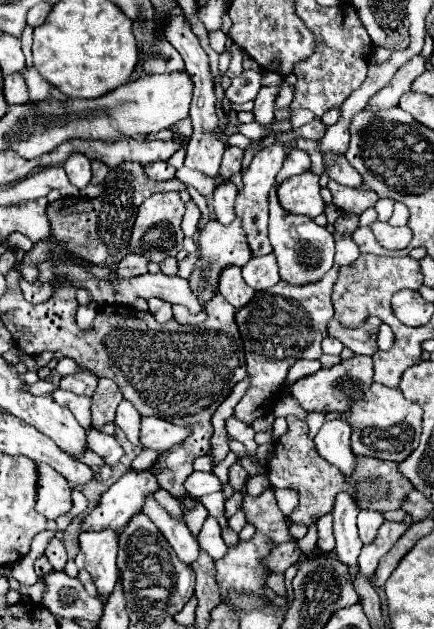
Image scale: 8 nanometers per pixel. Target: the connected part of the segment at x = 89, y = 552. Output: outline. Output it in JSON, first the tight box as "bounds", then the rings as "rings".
{"bounds":[79,530,119,598],"rings":[[[101,530],[101,532],[83,532],[79,536],[81,552],[85,554],[85,570],[91,574],[97,594],[107,598],[117,582],[119,570],[115,566],[117,558],[117,532]]]}

